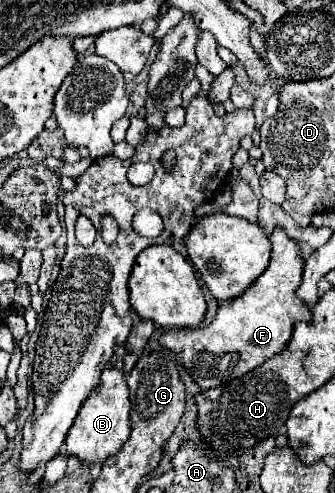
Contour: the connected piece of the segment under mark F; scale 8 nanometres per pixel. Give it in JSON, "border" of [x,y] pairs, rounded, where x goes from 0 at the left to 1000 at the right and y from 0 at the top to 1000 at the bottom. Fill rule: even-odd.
{"border":[[[836,458],[818,462],[812,519],[794,552],[764,568],[746,588],[687,613],[663,613],[645,645],[615,665],[537,665],[501,669],[478,682],[484,702],[537,718],[555,755],[591,775],[603,791],[627,791],[675,779],[681,771],[716,767],[746,751],[788,738],[788,730],[848,710],[872,686],[884,653],[925,653],[931,633],[884,600],[901,576],[907,523],[901,507]]]}

